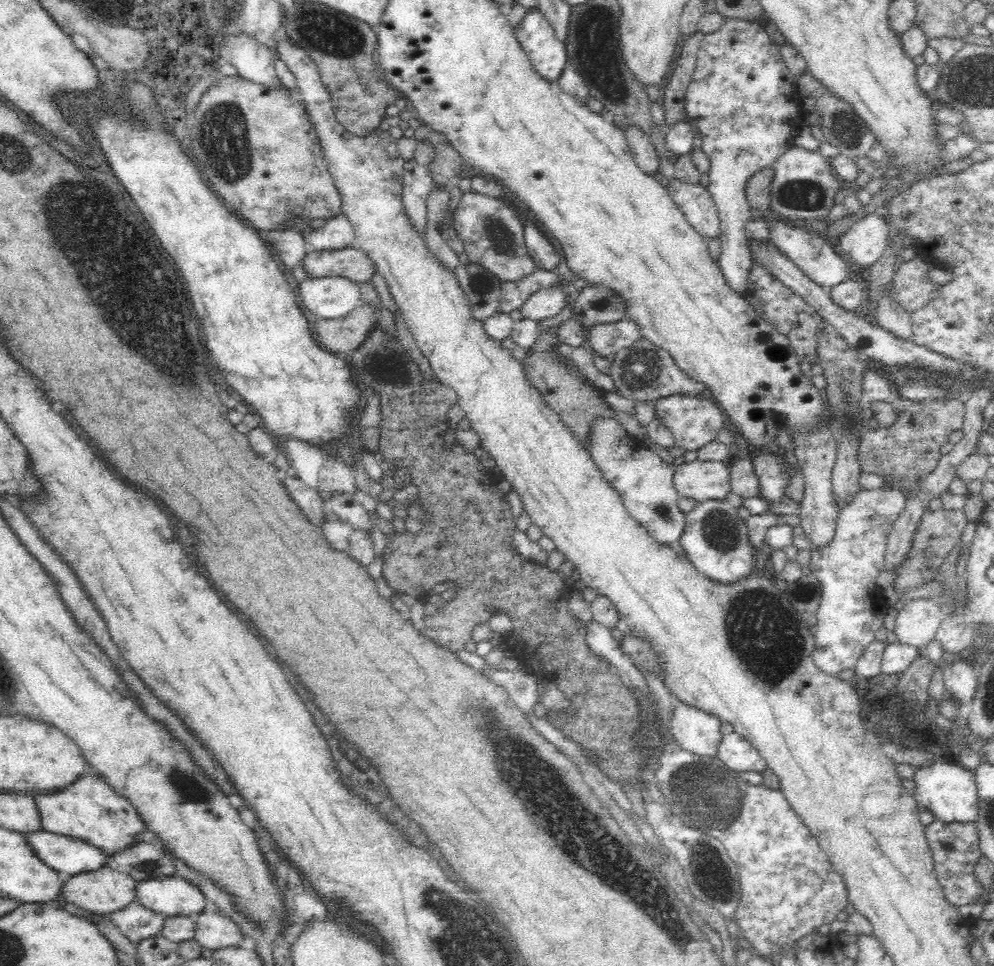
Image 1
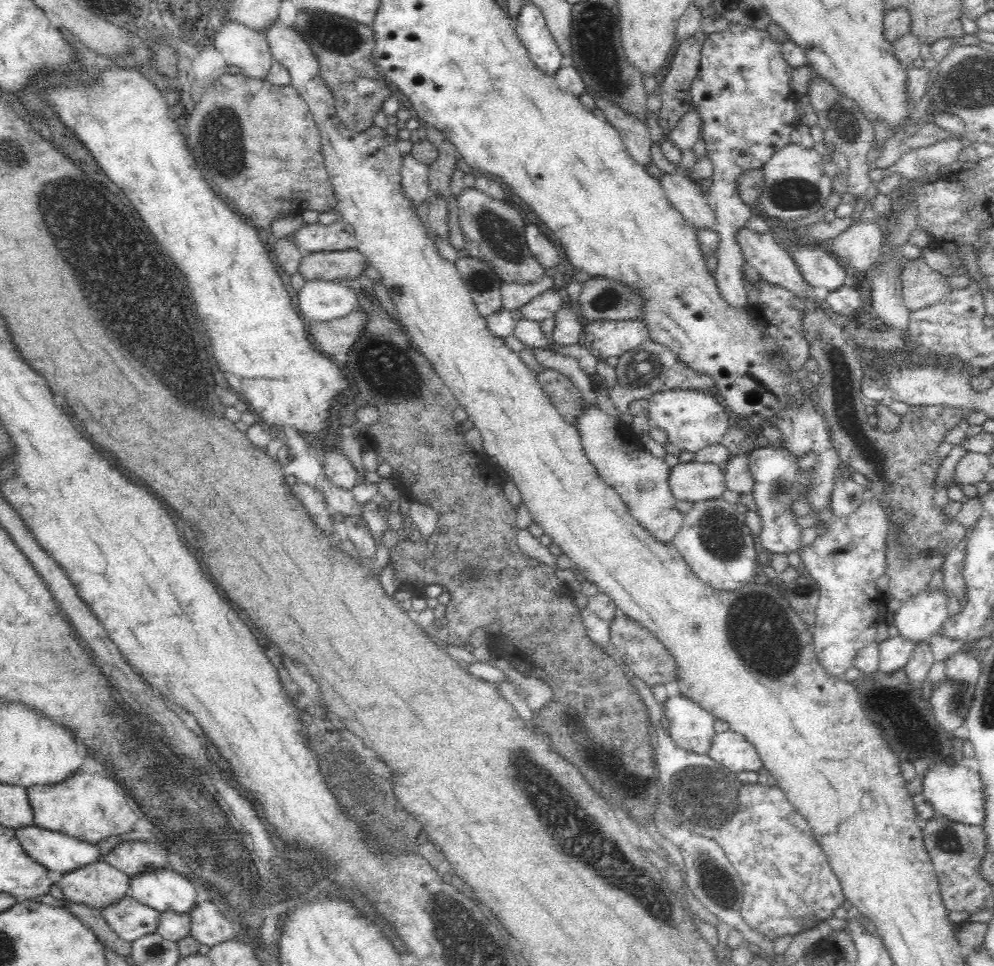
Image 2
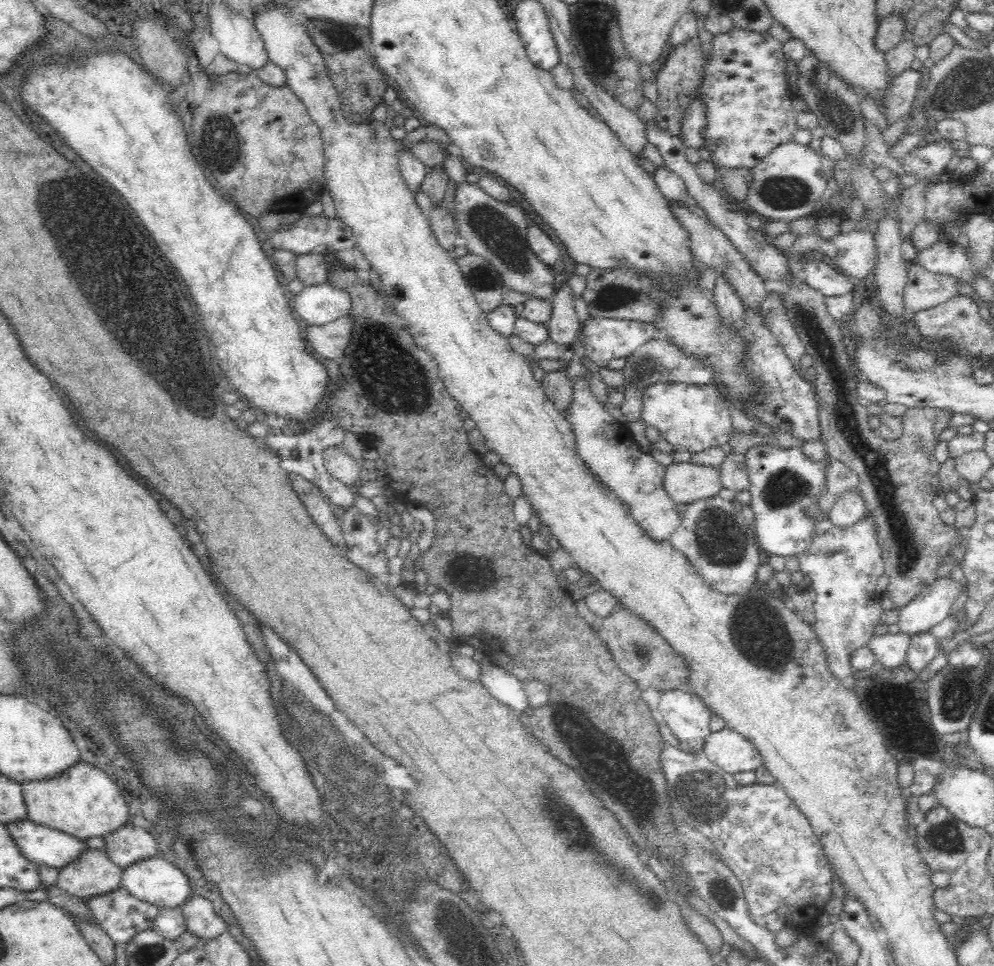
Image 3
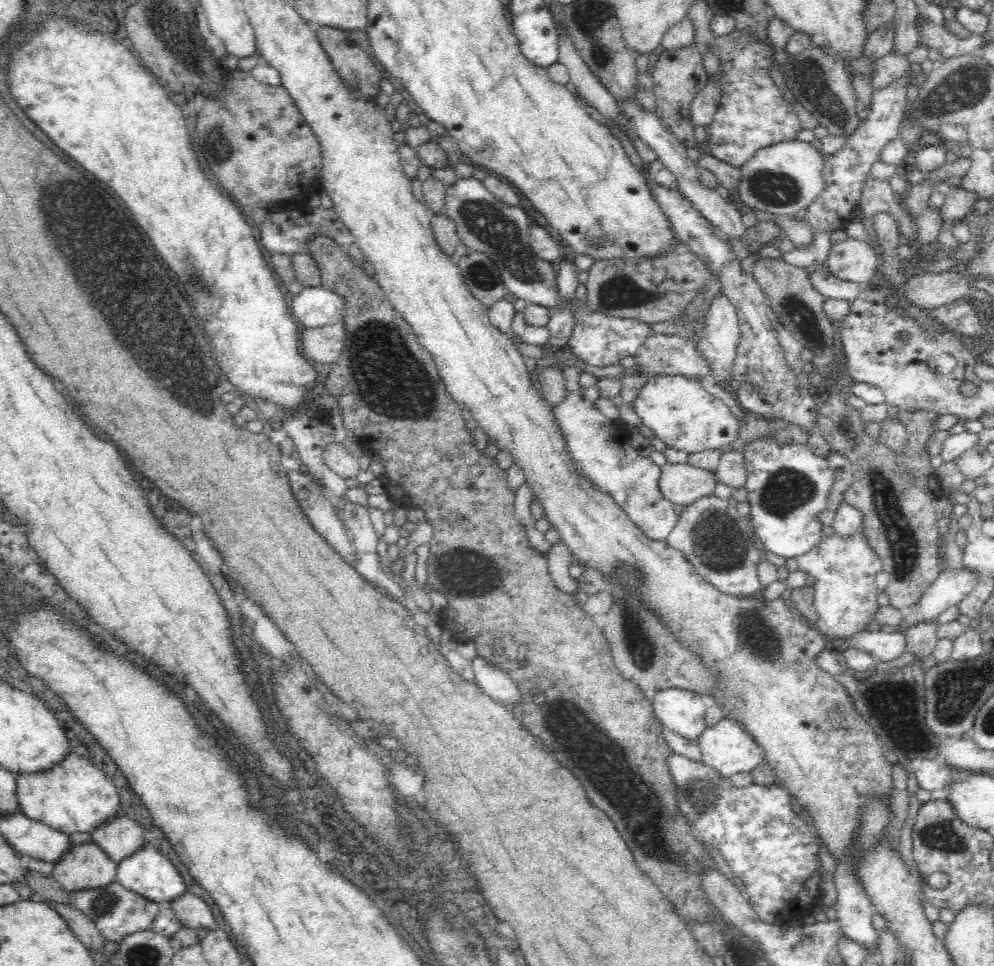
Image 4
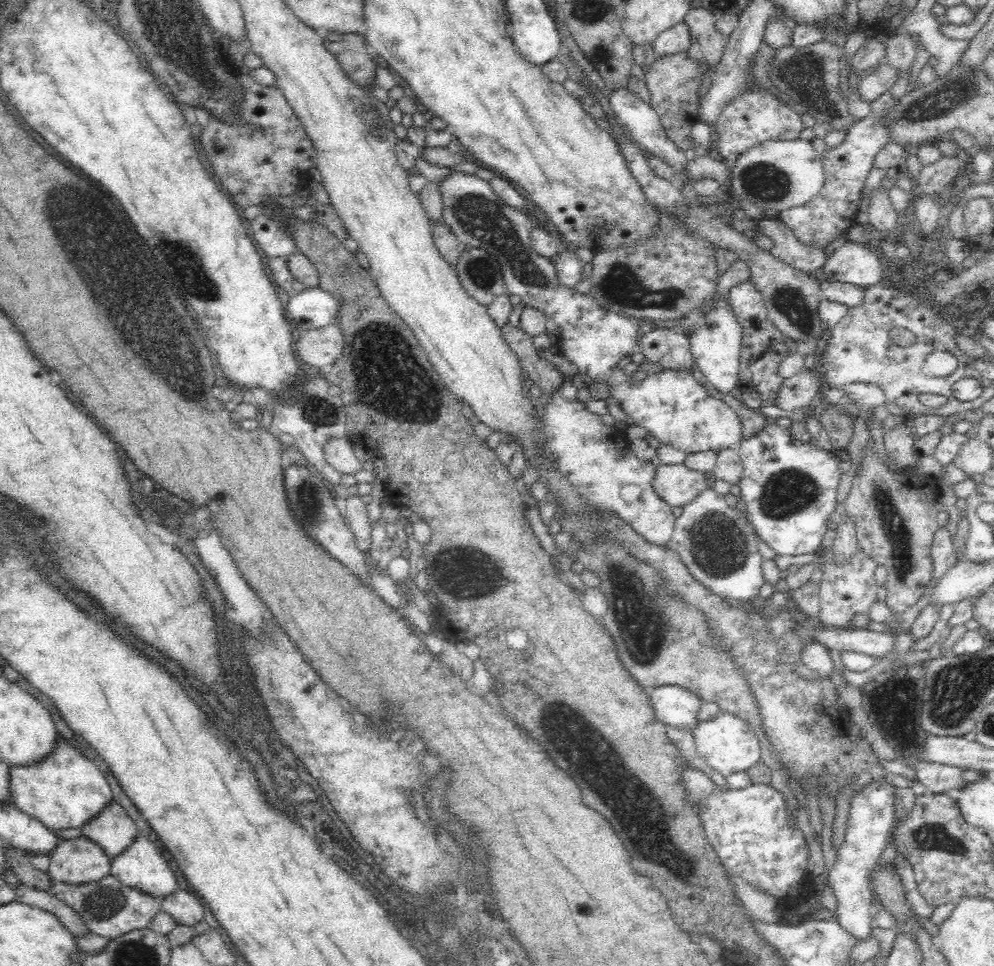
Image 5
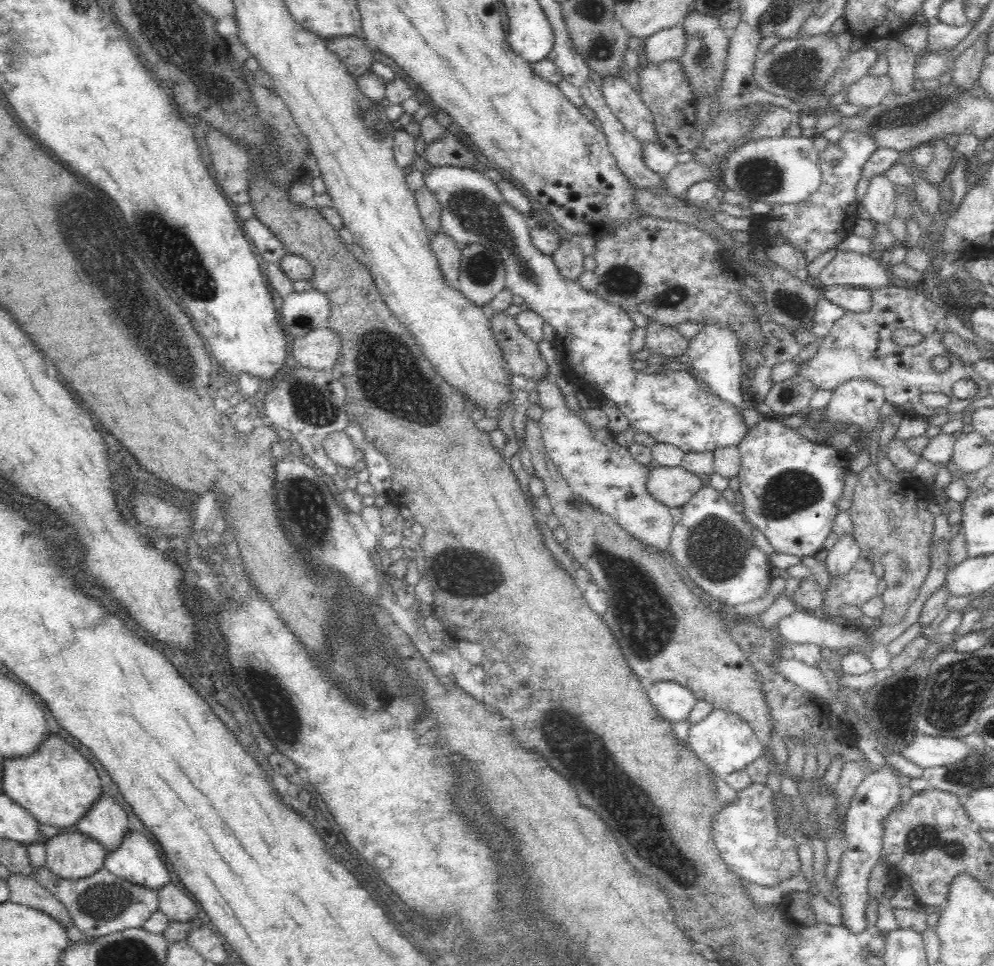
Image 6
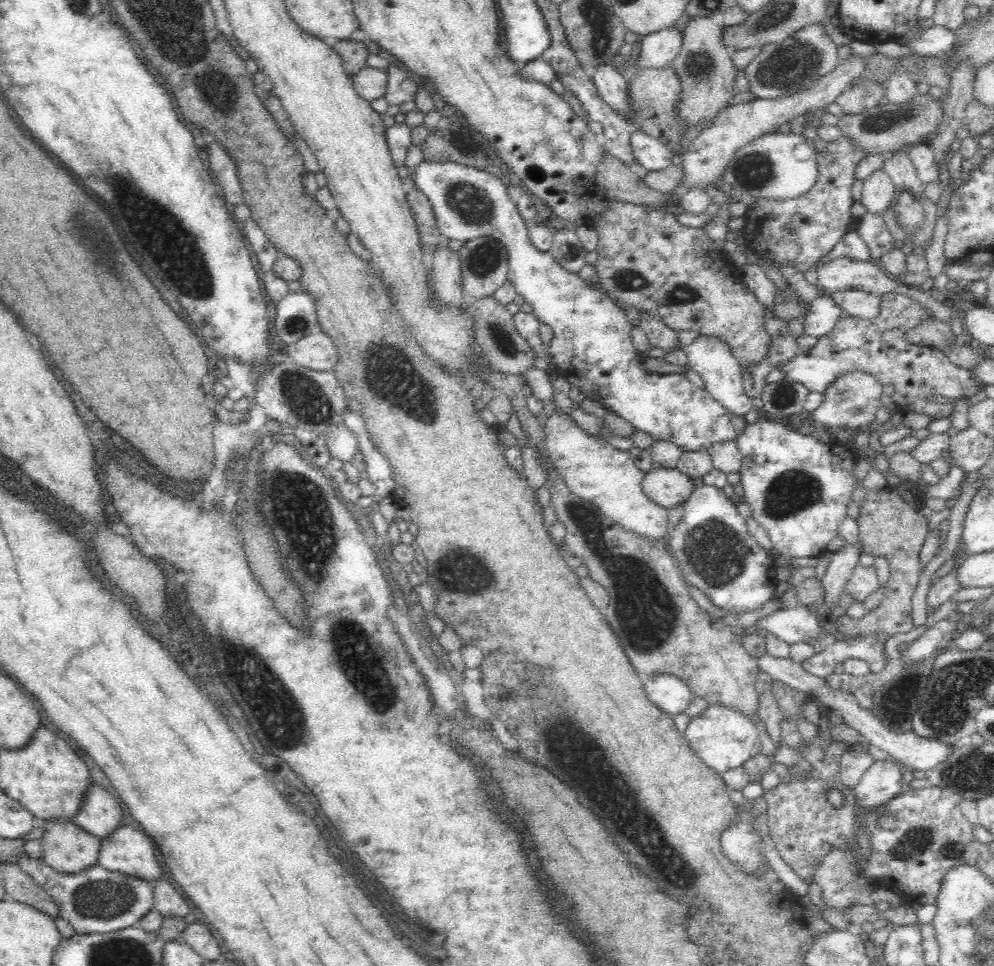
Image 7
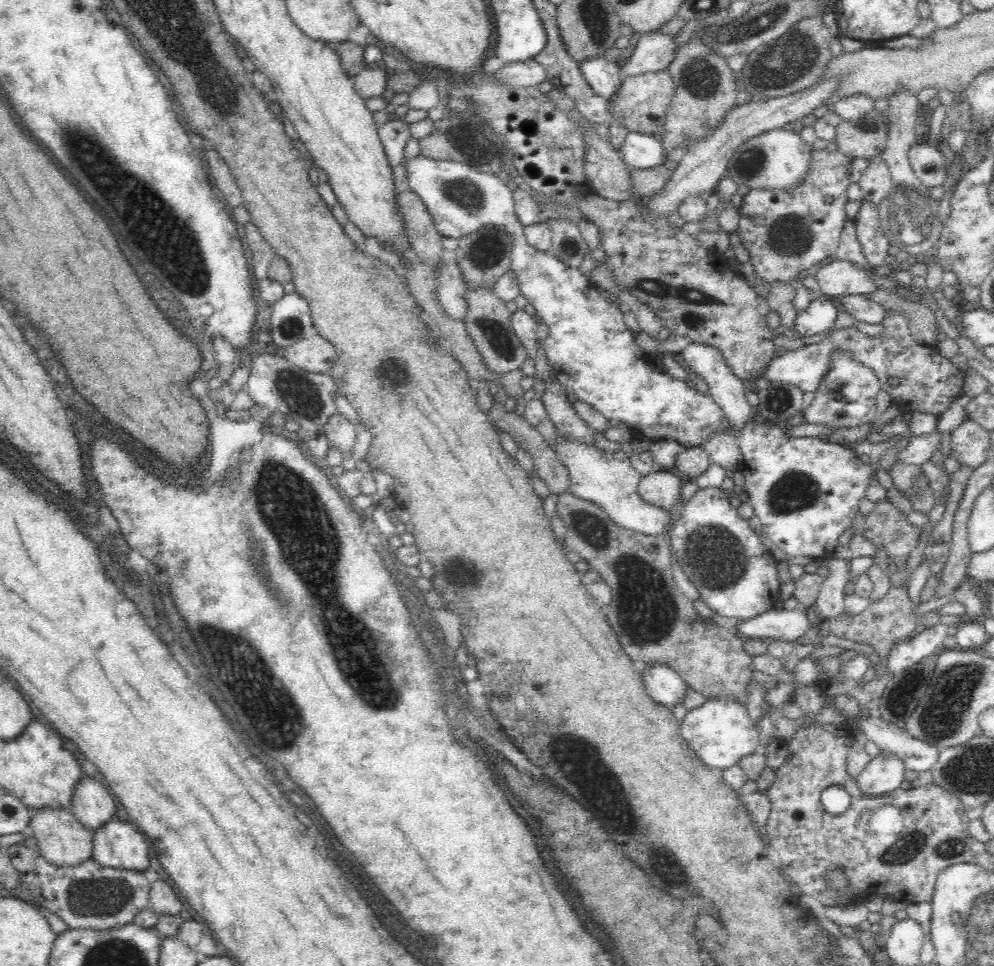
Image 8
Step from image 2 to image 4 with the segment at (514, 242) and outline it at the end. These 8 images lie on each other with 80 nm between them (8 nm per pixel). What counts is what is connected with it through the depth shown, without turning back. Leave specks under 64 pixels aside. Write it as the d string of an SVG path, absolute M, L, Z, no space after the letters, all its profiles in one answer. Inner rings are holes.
M473 177L458 178L452 186L446 186L446 198L444 198L443 212L454 221L460 240L467 249L480 252L482 255L494 261L500 270L503 284L511 294L518 299L523 299L527 303L536 303L546 306L549 310L556 308L558 299L558 286L556 267L554 263L542 260L534 255L534 250L530 247L528 214L518 205L509 205L495 196L492 196L482 181Z

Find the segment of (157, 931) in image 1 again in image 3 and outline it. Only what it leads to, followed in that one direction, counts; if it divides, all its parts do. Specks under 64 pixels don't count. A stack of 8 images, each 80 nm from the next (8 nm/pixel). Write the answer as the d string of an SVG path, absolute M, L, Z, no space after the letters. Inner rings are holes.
M124 887L87 903L100 929L109 935L113 943L130 942L140 932L150 929L160 910L134 898Z

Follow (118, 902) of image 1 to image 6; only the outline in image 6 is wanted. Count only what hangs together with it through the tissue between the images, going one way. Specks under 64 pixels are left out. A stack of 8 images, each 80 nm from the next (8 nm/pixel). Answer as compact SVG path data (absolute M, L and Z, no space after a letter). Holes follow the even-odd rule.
M59 828L59 832L43 842L45 846L45 866L60 879L78 881L94 876L102 870L107 850L95 838L80 832L79 829Z

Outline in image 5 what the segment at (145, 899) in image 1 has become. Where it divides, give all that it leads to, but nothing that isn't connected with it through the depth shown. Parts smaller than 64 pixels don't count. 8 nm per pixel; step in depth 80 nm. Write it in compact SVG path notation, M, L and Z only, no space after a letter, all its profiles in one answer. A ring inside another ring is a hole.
M138 834L132 840L132 844L128 844L116 856L116 859L112 859L110 874L126 886L137 888L139 891L144 891L148 895L159 898L179 889L174 872L170 870L170 866L168 866L166 860L163 858L162 853L156 848L155 839L143 834Z

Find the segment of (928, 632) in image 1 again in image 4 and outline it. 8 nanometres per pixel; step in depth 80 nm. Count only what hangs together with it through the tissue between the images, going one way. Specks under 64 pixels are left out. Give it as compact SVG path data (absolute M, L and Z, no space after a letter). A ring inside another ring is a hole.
M952 568L942 571L938 578L923 592L923 595L906 611L902 620L899 622L899 628L904 630L924 624L924 622L934 622L950 608L951 605L956 605L960 602L975 585L975 576L967 570L960 568Z

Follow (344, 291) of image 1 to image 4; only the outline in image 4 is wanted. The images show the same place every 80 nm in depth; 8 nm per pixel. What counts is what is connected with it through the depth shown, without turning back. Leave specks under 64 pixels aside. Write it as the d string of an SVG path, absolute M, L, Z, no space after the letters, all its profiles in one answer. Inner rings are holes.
M324 286L305 287L300 294L294 296L292 300L292 313L294 319L300 321L306 329L326 326L326 324L336 324L343 320L346 311L346 303L336 292Z

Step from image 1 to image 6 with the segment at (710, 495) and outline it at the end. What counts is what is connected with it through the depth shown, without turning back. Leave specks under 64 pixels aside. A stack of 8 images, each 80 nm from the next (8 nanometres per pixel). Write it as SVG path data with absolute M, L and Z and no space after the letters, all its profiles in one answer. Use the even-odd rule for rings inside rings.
M682 465L659 466L650 470L646 491L668 508L679 507L688 502L704 484L703 477L682 468Z

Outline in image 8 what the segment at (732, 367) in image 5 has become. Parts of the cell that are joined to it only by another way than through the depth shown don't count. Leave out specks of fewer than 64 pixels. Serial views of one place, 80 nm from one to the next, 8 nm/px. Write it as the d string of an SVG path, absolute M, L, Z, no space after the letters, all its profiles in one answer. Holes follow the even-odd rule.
M698 343L688 344L683 348L679 355L682 356L684 362L694 368L698 372L699 376L708 383L710 387L709 395L715 401L716 404L724 412L726 421L730 424L731 432L738 436L739 432L745 427L745 424L752 419L755 409L748 404L745 398L744 384L742 380L739 380L736 375L732 374L732 371L728 369L724 357L720 355L720 351L714 347L708 345L702 345Z

